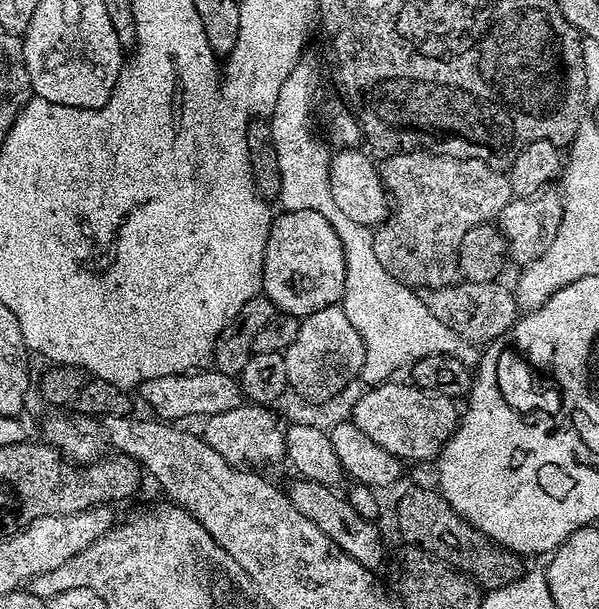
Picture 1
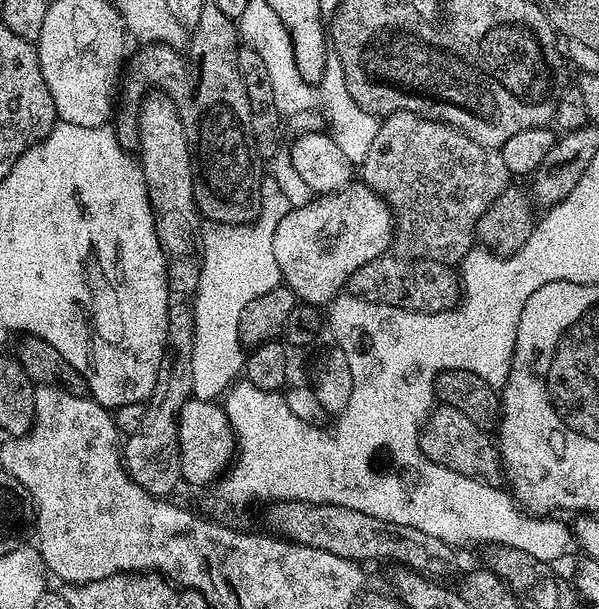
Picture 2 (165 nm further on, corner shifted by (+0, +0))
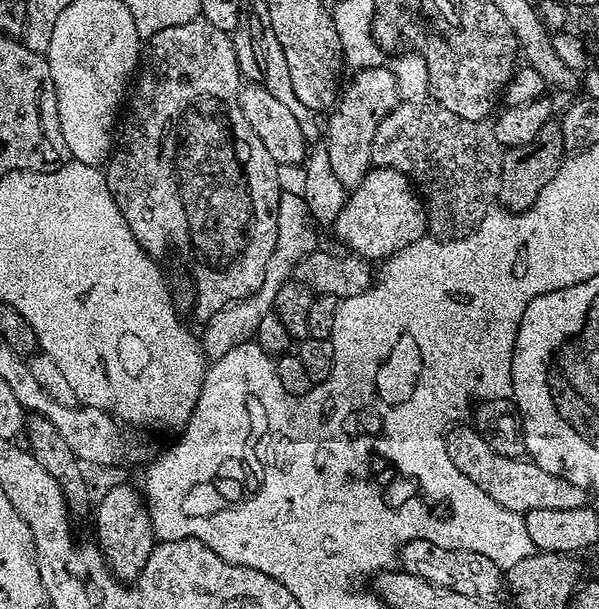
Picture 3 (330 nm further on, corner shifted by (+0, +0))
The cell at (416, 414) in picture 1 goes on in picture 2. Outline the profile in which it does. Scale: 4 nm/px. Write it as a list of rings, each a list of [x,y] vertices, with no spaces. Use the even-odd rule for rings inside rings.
[[[443,406],[433,407],[420,430],[420,445],[422,454],[426,454],[426,458],[458,474],[475,480],[484,480],[493,486],[499,485],[500,479],[502,481],[505,479],[506,473],[500,458],[500,450],[494,443],[493,437],[478,426],[474,426],[474,422],[470,422],[470,418],[462,414],[462,410]]]

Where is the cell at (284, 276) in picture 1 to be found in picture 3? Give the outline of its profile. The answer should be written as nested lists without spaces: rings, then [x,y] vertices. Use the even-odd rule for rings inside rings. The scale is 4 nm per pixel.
[[[393,168],[368,169],[362,182],[347,193],[334,227],[336,236],[349,253],[369,262],[383,262],[406,246],[424,239],[428,232],[428,215],[411,180]]]

